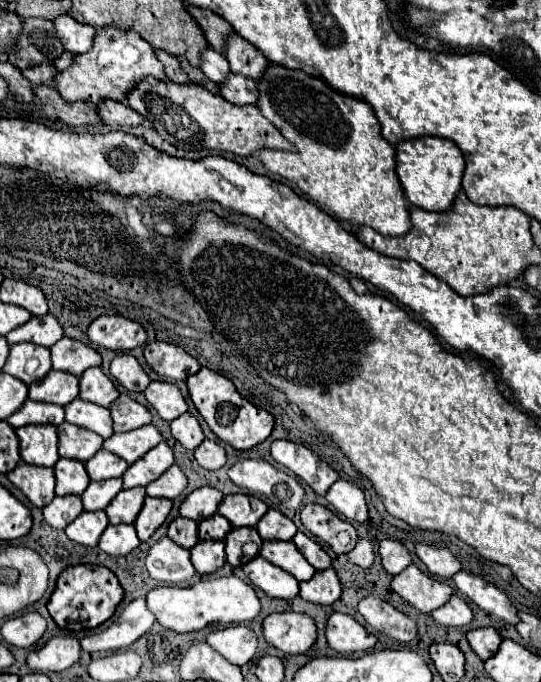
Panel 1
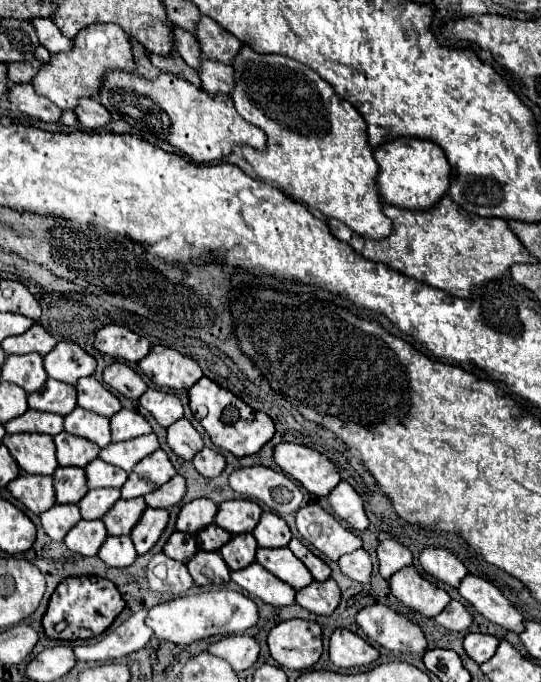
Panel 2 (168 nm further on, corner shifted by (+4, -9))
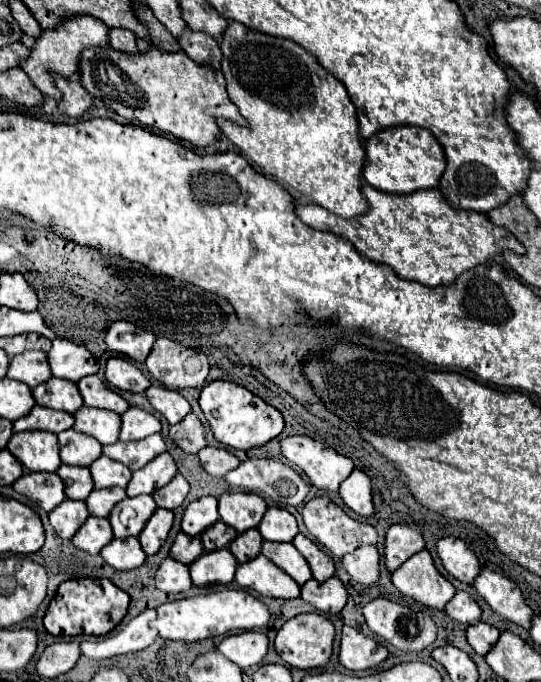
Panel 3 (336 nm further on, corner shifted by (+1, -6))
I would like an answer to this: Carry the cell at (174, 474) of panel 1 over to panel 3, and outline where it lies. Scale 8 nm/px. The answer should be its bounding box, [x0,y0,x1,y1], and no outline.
[152,473,188,509]

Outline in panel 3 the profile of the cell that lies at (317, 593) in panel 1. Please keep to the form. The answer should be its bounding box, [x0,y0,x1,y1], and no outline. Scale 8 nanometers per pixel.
[302,577,348,615]

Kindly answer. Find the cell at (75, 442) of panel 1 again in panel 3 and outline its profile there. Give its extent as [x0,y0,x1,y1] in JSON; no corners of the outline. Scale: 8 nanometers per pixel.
[58,429,102,467]

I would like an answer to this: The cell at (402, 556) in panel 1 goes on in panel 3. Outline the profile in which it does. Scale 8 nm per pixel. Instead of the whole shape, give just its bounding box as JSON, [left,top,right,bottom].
[384,525,424,571]

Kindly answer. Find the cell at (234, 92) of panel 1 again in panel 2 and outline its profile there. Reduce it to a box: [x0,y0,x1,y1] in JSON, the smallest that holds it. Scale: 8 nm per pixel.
[199,60,233,94]

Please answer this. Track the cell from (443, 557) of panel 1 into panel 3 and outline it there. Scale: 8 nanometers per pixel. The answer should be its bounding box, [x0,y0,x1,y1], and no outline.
[436,537,480,583]

